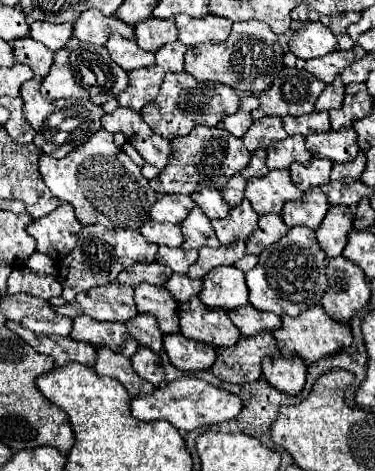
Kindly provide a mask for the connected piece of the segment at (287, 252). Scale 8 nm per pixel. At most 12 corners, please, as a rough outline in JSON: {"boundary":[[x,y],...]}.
{"boundary":[[290,228],[246,272],[252,306],[298,316],[328,290],[312,230]]}

